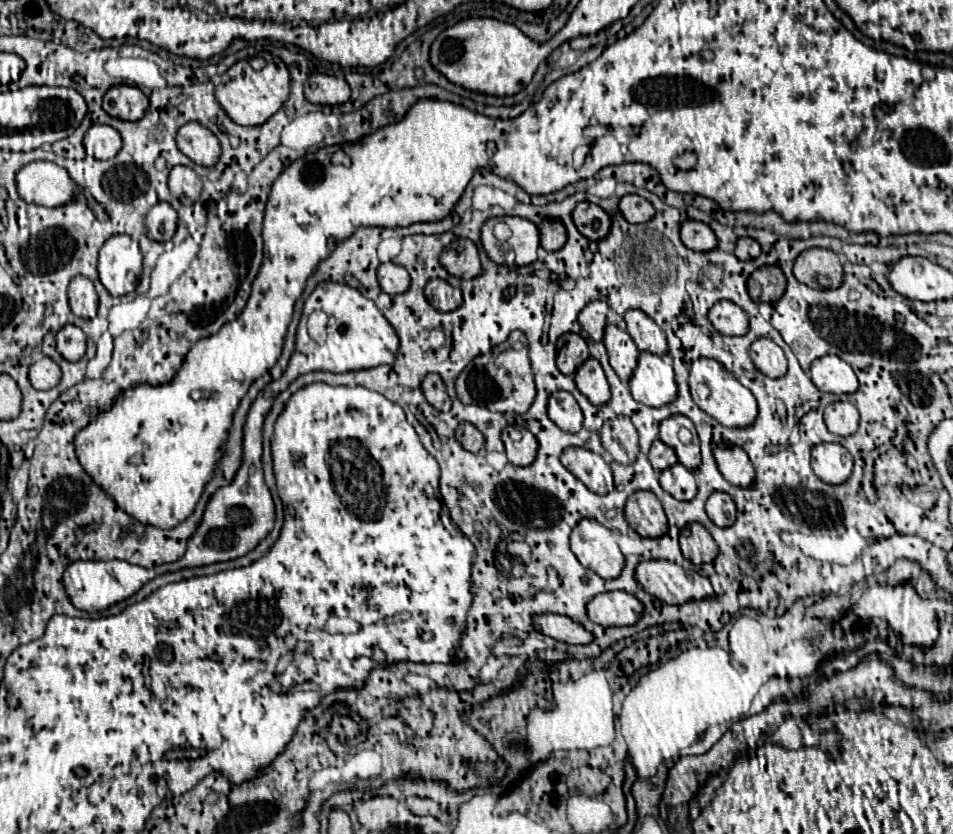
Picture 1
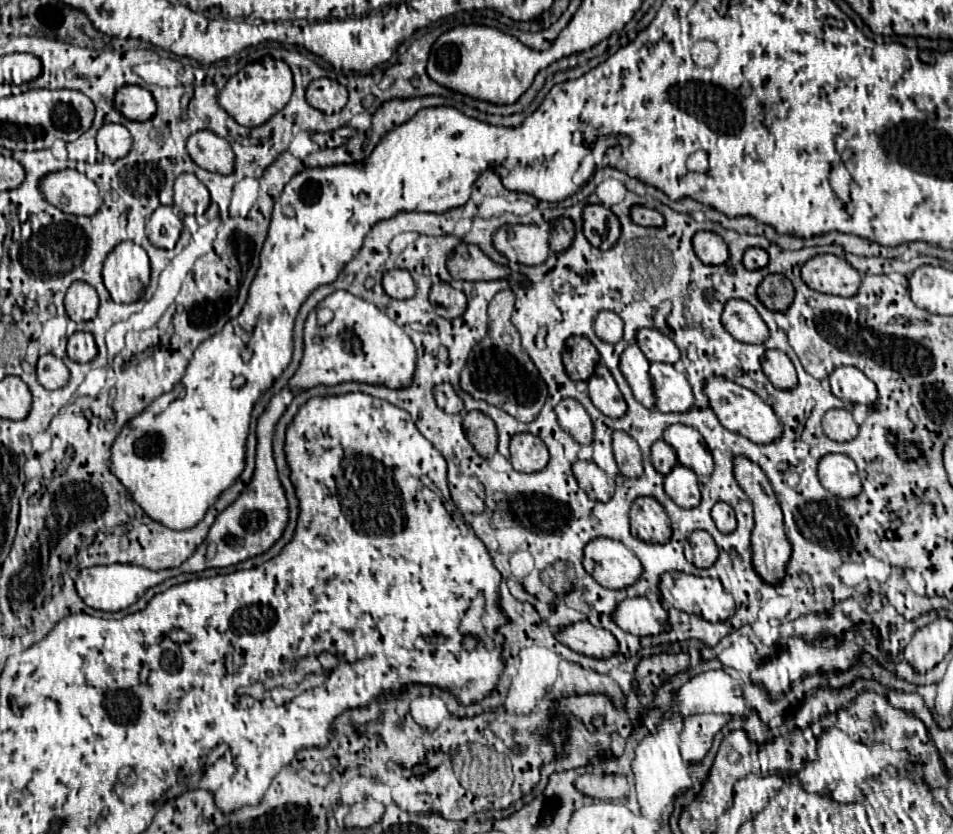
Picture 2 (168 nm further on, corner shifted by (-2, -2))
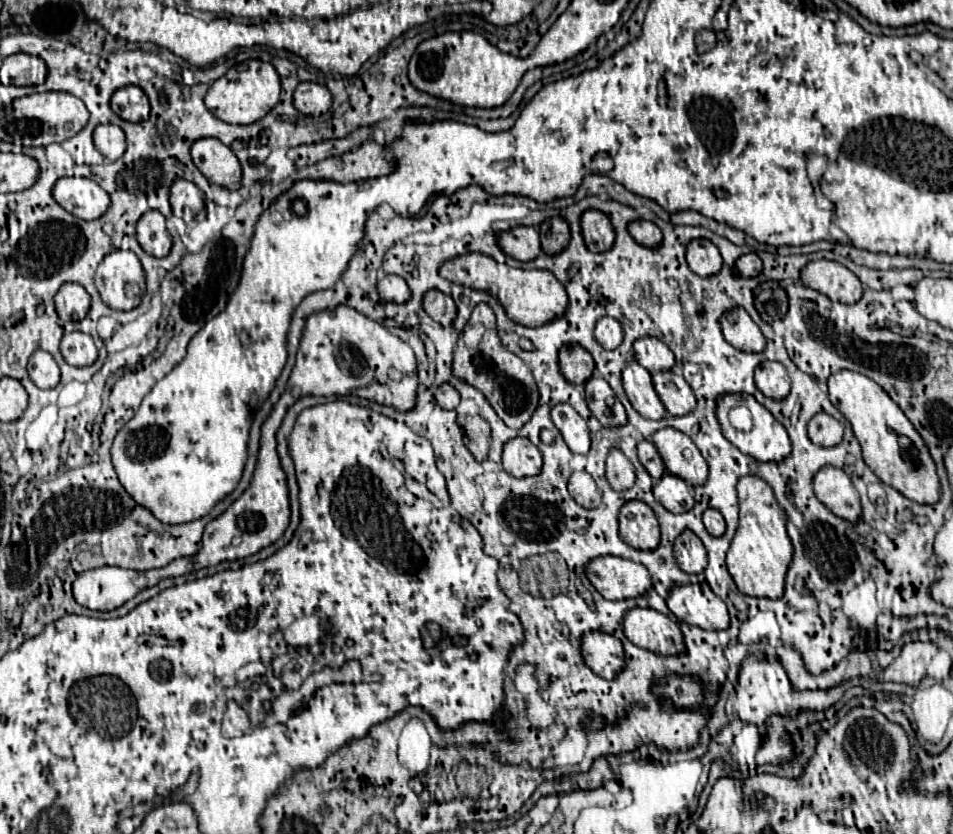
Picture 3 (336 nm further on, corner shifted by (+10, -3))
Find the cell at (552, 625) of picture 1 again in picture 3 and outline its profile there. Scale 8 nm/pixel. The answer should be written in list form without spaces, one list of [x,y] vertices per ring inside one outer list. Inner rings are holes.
[[[585,633],[583,635],[583,659],[593,673],[611,681],[625,667],[623,643],[607,633]]]

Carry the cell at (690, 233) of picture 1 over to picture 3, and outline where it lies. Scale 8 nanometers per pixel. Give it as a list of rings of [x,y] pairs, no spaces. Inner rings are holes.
[[[693,239],[687,245],[687,263],[699,277],[711,277],[721,271],[723,259],[719,249],[707,239]]]

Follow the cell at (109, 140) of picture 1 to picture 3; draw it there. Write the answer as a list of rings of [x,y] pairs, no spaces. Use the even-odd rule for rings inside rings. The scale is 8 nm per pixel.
[[[111,123],[109,125],[99,125],[93,133],[93,141],[95,141],[95,147],[99,149],[99,153],[105,155],[111,161],[123,157],[125,147],[127,147],[123,129],[117,127],[117,125],[111,125]]]

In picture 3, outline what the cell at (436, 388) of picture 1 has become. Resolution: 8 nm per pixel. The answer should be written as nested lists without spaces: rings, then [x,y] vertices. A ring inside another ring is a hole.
[[[443,383],[437,391],[435,391],[435,399],[443,409],[455,409],[461,401],[461,395],[455,387],[451,387],[449,383]]]

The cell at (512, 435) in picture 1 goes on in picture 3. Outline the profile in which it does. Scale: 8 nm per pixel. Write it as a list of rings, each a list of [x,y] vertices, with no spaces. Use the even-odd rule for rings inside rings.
[[[515,437],[503,447],[503,469],[517,477],[533,477],[541,473],[541,451],[525,437]]]

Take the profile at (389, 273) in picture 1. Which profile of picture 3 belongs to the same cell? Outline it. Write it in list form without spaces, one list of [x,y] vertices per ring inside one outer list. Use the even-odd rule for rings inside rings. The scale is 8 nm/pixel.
[[[385,275],[379,281],[379,295],[385,301],[393,301],[393,303],[405,303],[407,299],[411,299],[411,291],[405,283],[403,277],[399,275]]]

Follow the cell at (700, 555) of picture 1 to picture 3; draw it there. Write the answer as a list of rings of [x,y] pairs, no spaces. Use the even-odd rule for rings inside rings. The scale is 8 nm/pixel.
[[[683,531],[673,545],[675,561],[685,573],[701,573],[707,567],[707,551],[693,531]]]

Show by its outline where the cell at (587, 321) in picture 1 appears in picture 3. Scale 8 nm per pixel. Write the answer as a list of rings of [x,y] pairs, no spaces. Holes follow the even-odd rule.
[[[603,317],[597,321],[595,327],[595,339],[605,347],[605,349],[617,349],[623,341],[623,329],[621,323],[613,317]]]

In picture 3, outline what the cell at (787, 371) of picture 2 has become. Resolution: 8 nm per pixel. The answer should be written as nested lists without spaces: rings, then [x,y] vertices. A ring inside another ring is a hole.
[[[765,361],[755,369],[755,385],[769,399],[785,399],[791,389],[785,367],[773,361]]]

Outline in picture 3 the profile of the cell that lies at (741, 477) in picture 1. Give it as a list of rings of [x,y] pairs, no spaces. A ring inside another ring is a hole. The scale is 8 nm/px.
[[[741,477],[737,483],[737,493],[741,513],[735,539],[727,551],[727,569],[743,595],[779,599],[783,597],[787,567],[793,559],[793,545],[787,535],[785,511],[779,507],[771,485],[759,477]]]

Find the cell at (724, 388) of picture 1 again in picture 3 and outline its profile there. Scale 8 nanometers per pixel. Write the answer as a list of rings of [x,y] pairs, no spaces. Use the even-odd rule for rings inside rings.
[[[733,393],[733,395],[725,395],[717,401],[717,419],[721,423],[721,429],[723,429],[723,435],[745,455],[757,459],[757,461],[773,461],[773,463],[779,463],[783,461],[789,453],[791,453],[791,441],[789,441],[789,435],[785,431],[785,427],[763,407],[755,401],[753,395],[747,395],[747,393]],[[737,405],[745,405],[751,413],[753,413],[753,429],[747,431],[747,433],[739,433],[731,427],[729,423],[729,409],[737,407]]]

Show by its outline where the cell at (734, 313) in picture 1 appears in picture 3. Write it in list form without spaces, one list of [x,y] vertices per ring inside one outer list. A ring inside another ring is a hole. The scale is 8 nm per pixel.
[[[737,307],[721,317],[721,327],[725,341],[745,353],[761,353],[767,345],[761,329],[753,323],[743,307]]]

